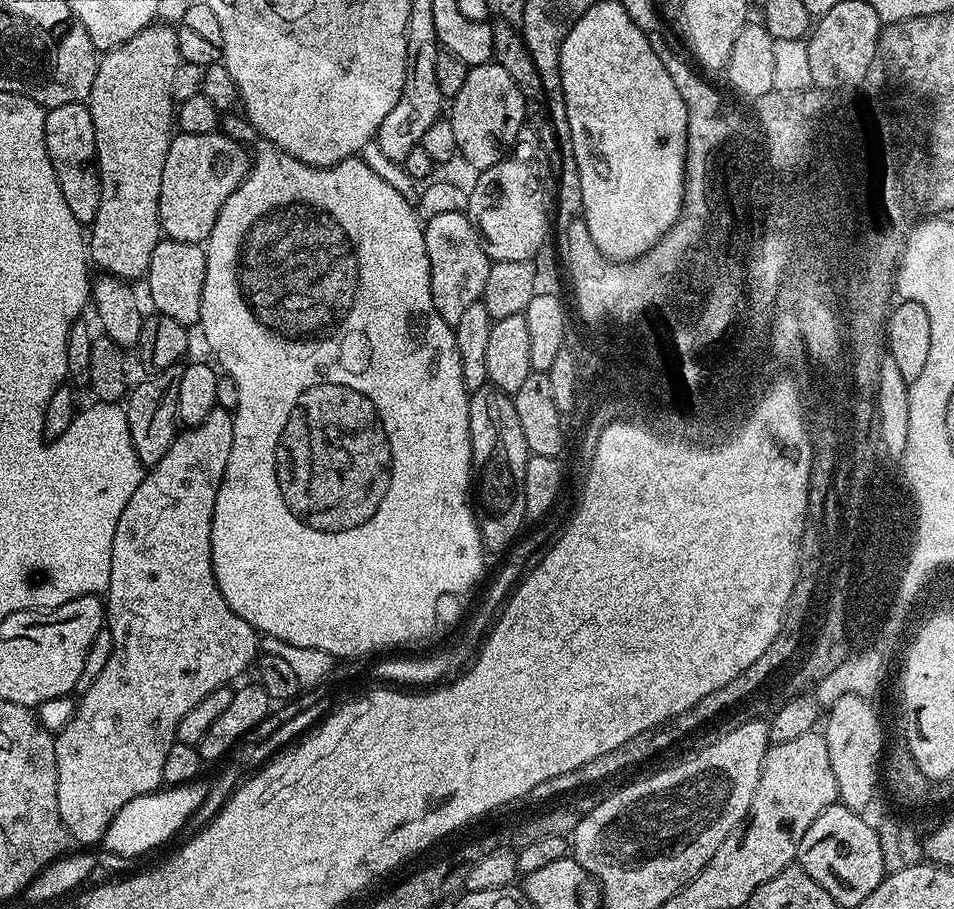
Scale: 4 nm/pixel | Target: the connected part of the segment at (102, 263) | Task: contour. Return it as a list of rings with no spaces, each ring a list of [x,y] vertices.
[[[109,50],[110,56],[104,53],[108,60],[99,57],[94,74],[94,86],[90,90],[86,101],[90,110],[90,118],[94,122],[94,142],[96,143],[96,170],[100,173],[100,197],[98,198],[98,214],[90,226],[90,235],[86,240],[86,247],[93,265],[101,269],[101,273],[115,276],[119,280],[136,282],[136,279],[143,277],[150,266],[150,254],[154,254],[154,246],[162,239],[160,226],[160,195],[162,194],[162,170],[166,166],[166,154],[170,150],[170,142],[174,135],[174,101],[172,99],[172,87],[174,76],[172,64],[120,64],[120,52]]]

